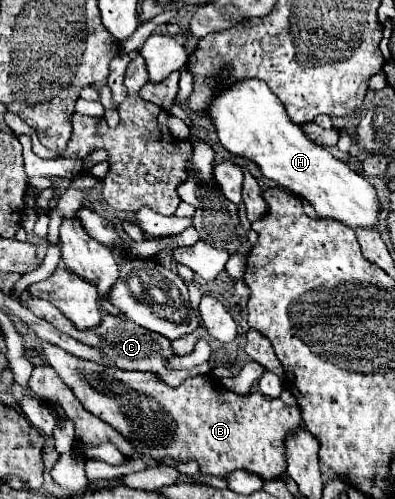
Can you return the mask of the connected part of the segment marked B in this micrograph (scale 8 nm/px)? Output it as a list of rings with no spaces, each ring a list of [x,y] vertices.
[[[41,343],[41,349],[57,375],[71,387],[73,393],[77,393],[77,399],[83,403],[83,407],[109,423],[113,429],[117,429],[123,437],[127,437],[137,455],[155,461],[163,457],[173,457],[181,463],[193,459],[199,463],[201,473],[215,477],[223,477],[237,469],[255,473],[261,479],[277,479],[285,473],[285,437],[289,437],[289,433],[297,433],[297,429],[303,427],[301,409],[297,409],[297,405],[289,407],[279,397],[269,399],[263,393],[233,393],[209,375],[191,377],[185,379],[179,387],[169,387],[153,373],[105,367],[87,359],[79,359],[51,343]]]

